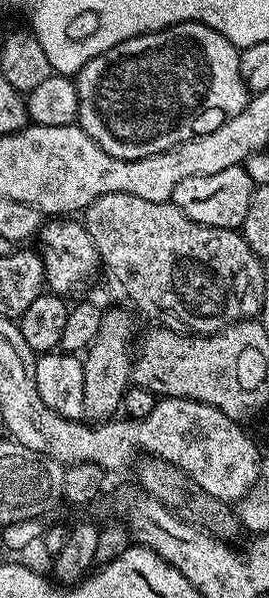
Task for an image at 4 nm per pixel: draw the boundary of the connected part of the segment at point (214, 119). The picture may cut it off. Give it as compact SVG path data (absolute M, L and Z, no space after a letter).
M185 21L182 25L173 25L167 29L152 31L144 35L136 35L132 39L124 39L124 43L116 43L116 47L112 47L100 55L96 55L96 59L84 63L82 70L76 74L76 80L74 81L74 86L78 92L78 120L76 124L101 149L108 151L108 155L112 155L116 159L124 159L125 161L144 159L148 155L156 155L160 151L168 151L172 147L176 147L193 137L208 135L208 131L216 131L216 127L220 127L228 119L240 115L240 111L244 111L244 107L250 102L252 94L246 88L244 79L240 75L239 52L238 46L234 45L228 39L224 39L224 35L212 31L207 25L203 25L197 21Z

